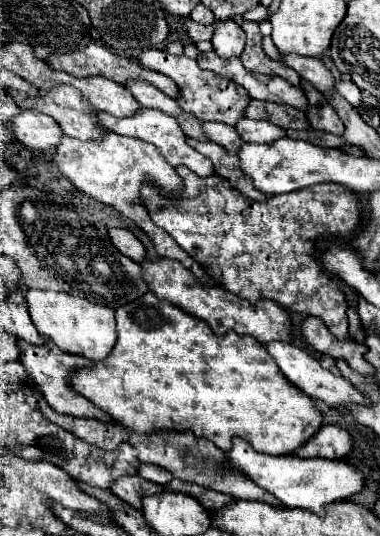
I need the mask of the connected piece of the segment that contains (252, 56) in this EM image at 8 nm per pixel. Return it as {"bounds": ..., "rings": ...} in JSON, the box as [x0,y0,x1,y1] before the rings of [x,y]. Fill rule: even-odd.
{"bounds":[240,21,300,87],"rings":[[[244,21],[242,23],[242,29],[246,33],[246,49],[244,53],[240,55],[240,61],[244,65],[246,71],[252,71],[252,73],[262,73],[262,75],[278,75],[282,79],[286,79],[288,83],[300,87],[300,77],[294,69],[278,63],[278,61],[272,61],[264,49],[262,49],[262,33],[258,29],[258,23],[252,23],[252,21]]]}

